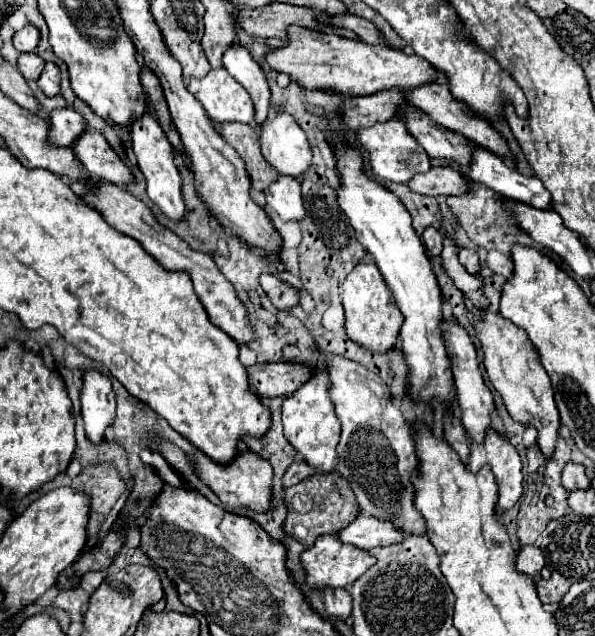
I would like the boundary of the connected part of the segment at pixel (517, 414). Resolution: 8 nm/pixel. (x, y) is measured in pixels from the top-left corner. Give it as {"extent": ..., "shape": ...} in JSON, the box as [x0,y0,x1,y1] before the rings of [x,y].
{"extent":[470,309,560,457],"shape":[[[470,309],[470,319],[476,323],[476,333],[482,341],[484,365],[486,365],[490,383],[502,395],[512,419],[526,427],[534,427],[538,431],[536,441],[538,441],[540,451],[544,453],[544,457],[552,457],[556,439],[558,439],[558,429],[560,429],[560,417],[556,413],[554,391],[550,387],[550,379],[546,371],[542,369],[536,349],[528,341],[528,335],[524,333],[524,329],[512,325],[498,313],[484,311],[480,315],[478,311]]]}

